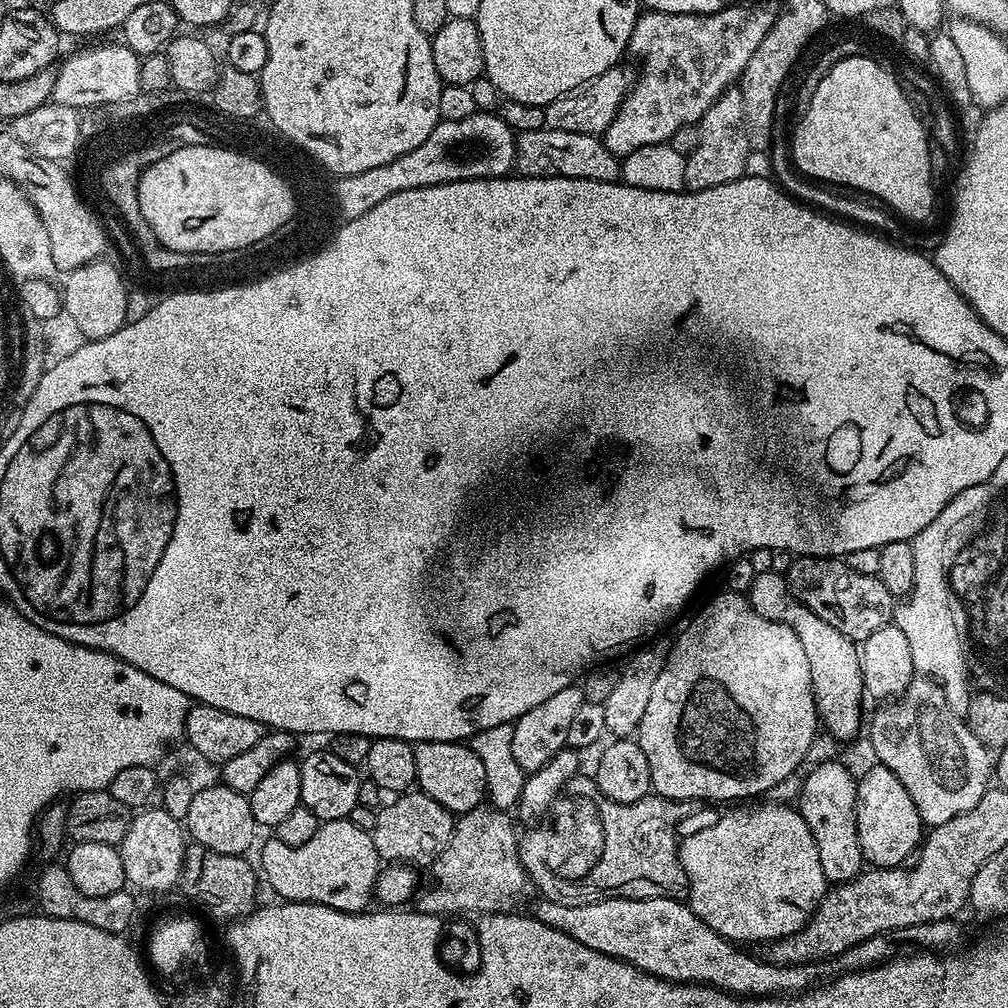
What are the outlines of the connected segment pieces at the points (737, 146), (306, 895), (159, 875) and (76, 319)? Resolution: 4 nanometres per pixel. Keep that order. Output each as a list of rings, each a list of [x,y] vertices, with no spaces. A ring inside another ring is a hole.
[[[733,86],[724,91],[716,99],[714,106],[706,110],[700,119],[699,141],[686,162],[687,191],[712,189],[714,186],[725,185],[745,175],[746,158],[750,151],[748,142],[748,123],[746,122],[746,102],[742,100],[739,87]]]
[[[352,819],[347,820],[326,820],[321,823],[318,834],[314,834],[314,838],[310,838],[310,842],[306,842],[302,846],[286,846],[286,842],[278,842],[274,838],[268,838],[268,841],[260,848],[260,864],[258,860],[258,868],[264,876],[268,879],[268,884],[277,892],[281,901],[287,902],[293,900],[294,902],[302,902],[303,904],[325,904],[334,910],[342,910],[343,912],[362,912],[369,907],[368,899],[371,901],[374,896],[374,889],[376,886],[376,876],[380,872],[382,861],[378,850],[374,850],[374,842],[372,841],[372,834],[366,830],[362,830],[362,826],[354,826]]]
[[[163,806],[152,807],[145,807],[133,815],[130,826],[118,846],[122,870],[126,870],[126,881],[133,889],[141,888],[144,892],[168,892],[180,883],[186,832],[181,821],[170,818]]]
[[[107,259],[91,260],[89,264],[78,266],[72,272],[63,277],[62,295],[64,297],[63,315],[72,319],[72,324],[84,335],[85,341],[101,340],[110,334],[114,334],[125,325],[126,300],[129,289],[124,286],[124,280],[120,272],[112,264],[107,264]]]

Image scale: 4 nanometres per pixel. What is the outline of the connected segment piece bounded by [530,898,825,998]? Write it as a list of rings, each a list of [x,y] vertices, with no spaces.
[[[536,898],[530,912],[538,922],[574,938],[574,942],[582,942],[582,946],[590,946],[590,950],[598,950],[598,954],[626,962],[639,972],[649,972],[673,984],[706,984],[733,996],[799,994],[813,987],[825,968],[823,963],[771,964],[766,958],[755,960],[733,941],[710,930],[683,899],[610,898],[586,906],[562,906],[553,900]]]

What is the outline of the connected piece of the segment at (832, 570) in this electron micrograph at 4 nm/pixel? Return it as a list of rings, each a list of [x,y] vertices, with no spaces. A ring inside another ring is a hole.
[[[796,556],[786,573],[788,588],[806,606],[814,610],[834,630],[842,630],[851,640],[863,642],[876,630],[894,620],[894,597],[881,582],[879,576],[858,574],[840,558],[831,556]]]

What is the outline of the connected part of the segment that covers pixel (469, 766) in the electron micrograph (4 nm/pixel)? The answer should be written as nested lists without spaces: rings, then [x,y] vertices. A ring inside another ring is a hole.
[[[421,740],[414,747],[414,766],[419,791],[434,798],[434,802],[438,802],[448,812],[469,812],[485,803],[485,767],[467,743],[455,740]]]

